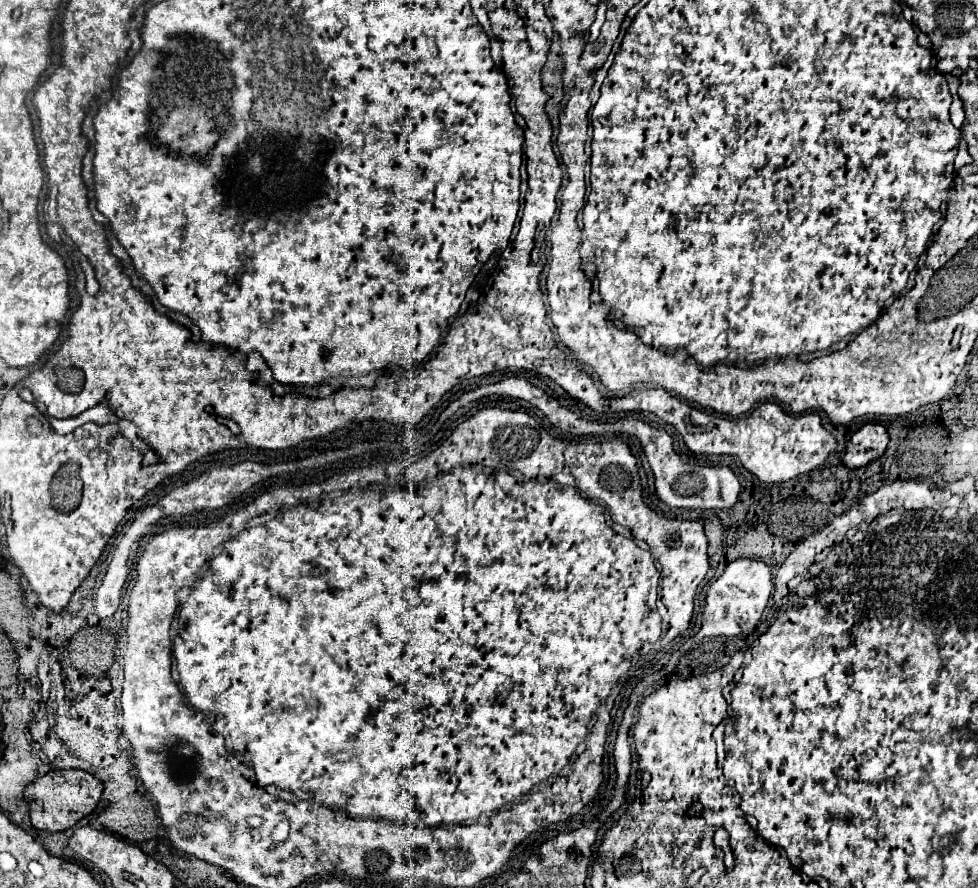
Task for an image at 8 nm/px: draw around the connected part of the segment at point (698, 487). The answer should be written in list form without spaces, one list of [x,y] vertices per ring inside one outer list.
[[[624,418],[618,420],[618,430],[622,432],[632,432],[648,458],[648,464],[654,472],[654,486],[656,486],[656,496],[668,504],[670,508],[688,508],[702,510],[729,509],[736,504],[738,494],[740,494],[740,482],[734,476],[730,468],[708,468],[708,466],[688,466],[684,464],[672,448],[672,438],[664,430],[656,430],[638,418]]]

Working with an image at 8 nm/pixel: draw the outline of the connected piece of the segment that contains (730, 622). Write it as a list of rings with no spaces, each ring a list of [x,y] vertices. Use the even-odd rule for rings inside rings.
[[[738,558],[730,562],[724,574],[710,586],[706,594],[706,608],[702,614],[702,628],[694,636],[696,642],[702,638],[716,638],[716,636],[738,636],[742,632],[754,630],[756,622],[760,620],[768,598],[772,592],[770,568],[762,560]]]

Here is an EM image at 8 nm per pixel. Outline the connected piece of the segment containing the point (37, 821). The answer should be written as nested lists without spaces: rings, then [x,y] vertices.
[[[52,770],[46,776],[32,782],[26,788],[24,798],[28,802],[30,820],[34,828],[48,830],[48,832],[54,832],[54,830],[62,832],[62,830],[72,828],[78,820],[82,820],[96,808],[100,800],[98,778],[84,770]]]

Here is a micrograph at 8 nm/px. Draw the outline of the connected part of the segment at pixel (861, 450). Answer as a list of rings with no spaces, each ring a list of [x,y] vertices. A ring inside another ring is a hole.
[[[864,424],[846,442],[842,464],[846,468],[862,468],[880,458],[888,446],[888,432],[880,424]]]

